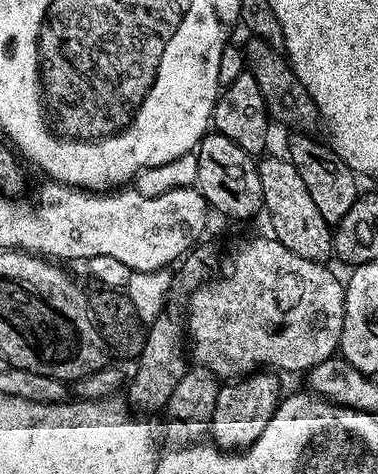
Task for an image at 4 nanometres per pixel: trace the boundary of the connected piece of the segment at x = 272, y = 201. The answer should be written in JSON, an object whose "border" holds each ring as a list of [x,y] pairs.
{"border":[[[265,156],[258,164],[258,175],[262,179],[262,195],[264,196],[263,212],[268,213],[268,221],[272,224],[271,236],[282,243],[282,247],[290,247],[294,255],[302,255],[302,259],[327,262],[333,256],[333,226],[322,217],[317,204],[310,197],[305,180],[298,175],[294,163],[287,156]]]}

